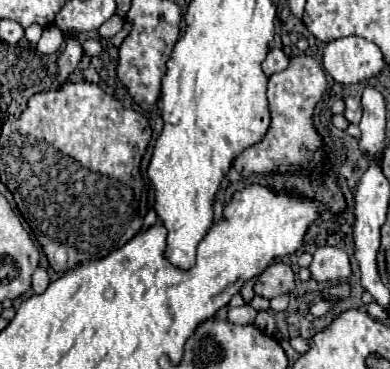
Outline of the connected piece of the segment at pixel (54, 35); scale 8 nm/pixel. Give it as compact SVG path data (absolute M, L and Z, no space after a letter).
M50 25L50 27L44 29L44 33L42 33L40 41L38 41L38 51L44 53L44 55L52 55L52 53L56 53L60 49L62 41L64 41L62 31L58 27Z

